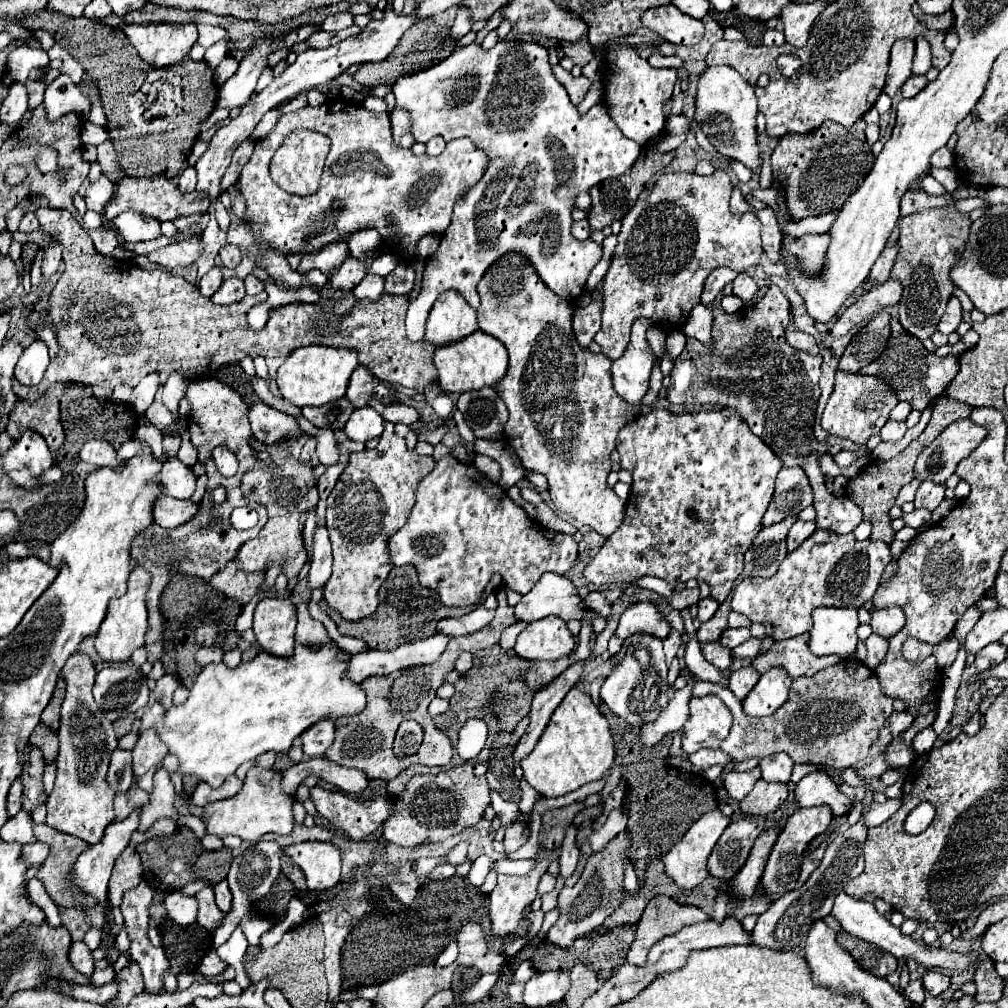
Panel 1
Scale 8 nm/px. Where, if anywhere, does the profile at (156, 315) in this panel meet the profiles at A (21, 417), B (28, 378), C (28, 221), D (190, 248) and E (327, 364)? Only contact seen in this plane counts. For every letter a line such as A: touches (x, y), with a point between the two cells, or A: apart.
A: touches (32, 401)
B: touches (40, 379)
C: touches (37, 219)
D: touches (164, 268)
E: touches (329, 346)

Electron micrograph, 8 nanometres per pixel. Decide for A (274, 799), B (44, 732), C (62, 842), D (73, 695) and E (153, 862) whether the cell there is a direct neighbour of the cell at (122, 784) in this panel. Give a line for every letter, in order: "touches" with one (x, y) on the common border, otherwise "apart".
A: apart
B: apart
C: apart
D: touches (107, 770)
E: apart

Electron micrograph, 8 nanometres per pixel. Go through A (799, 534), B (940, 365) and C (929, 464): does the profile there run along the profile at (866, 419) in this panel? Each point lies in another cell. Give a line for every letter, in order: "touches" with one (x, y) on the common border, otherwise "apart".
A: apart
B: touches (883, 381)
C: apart

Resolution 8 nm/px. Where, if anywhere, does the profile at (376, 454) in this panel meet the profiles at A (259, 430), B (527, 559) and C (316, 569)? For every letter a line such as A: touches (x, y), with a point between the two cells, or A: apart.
A: apart
B: touches (414, 500)
C: touches (331, 554)

